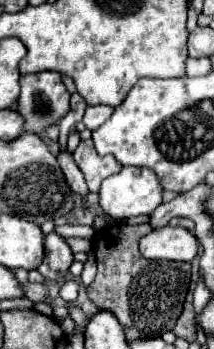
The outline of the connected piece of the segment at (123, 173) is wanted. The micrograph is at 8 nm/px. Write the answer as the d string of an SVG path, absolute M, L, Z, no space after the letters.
M123 167L119 173L107 177L99 191L99 203L105 211L105 215L109 215L113 219L149 215L161 203L161 197L163 197L163 187L159 183L159 177L155 175L155 171L151 171L147 167Z

